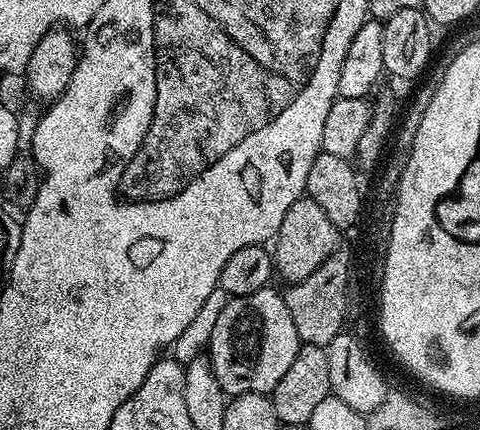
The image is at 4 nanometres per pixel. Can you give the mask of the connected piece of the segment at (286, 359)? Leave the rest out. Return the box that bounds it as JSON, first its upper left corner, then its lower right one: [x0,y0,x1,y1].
[208,288,299,396]

